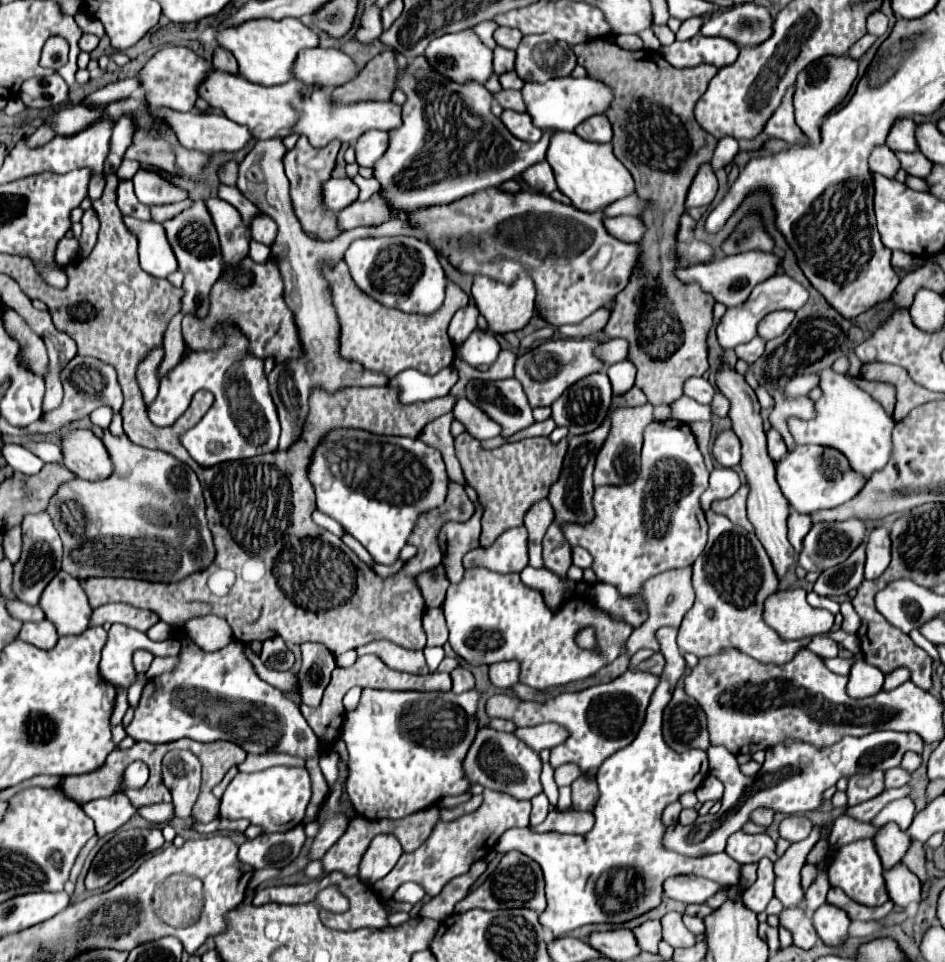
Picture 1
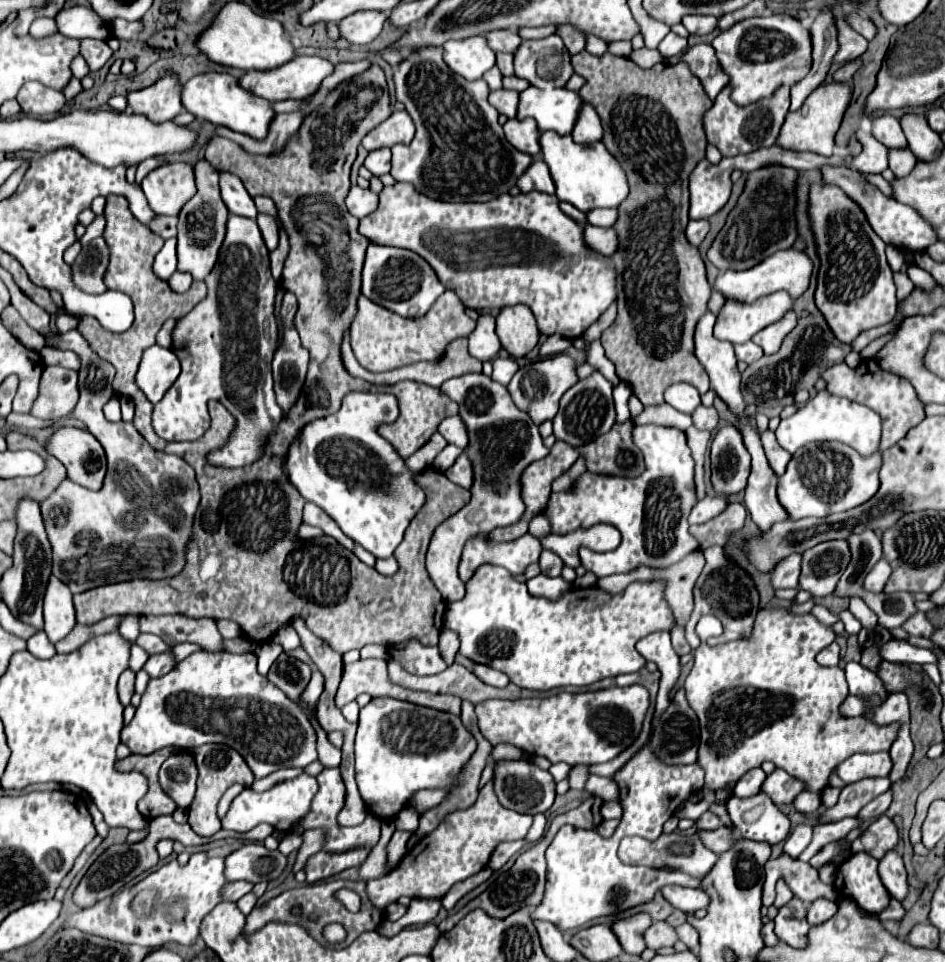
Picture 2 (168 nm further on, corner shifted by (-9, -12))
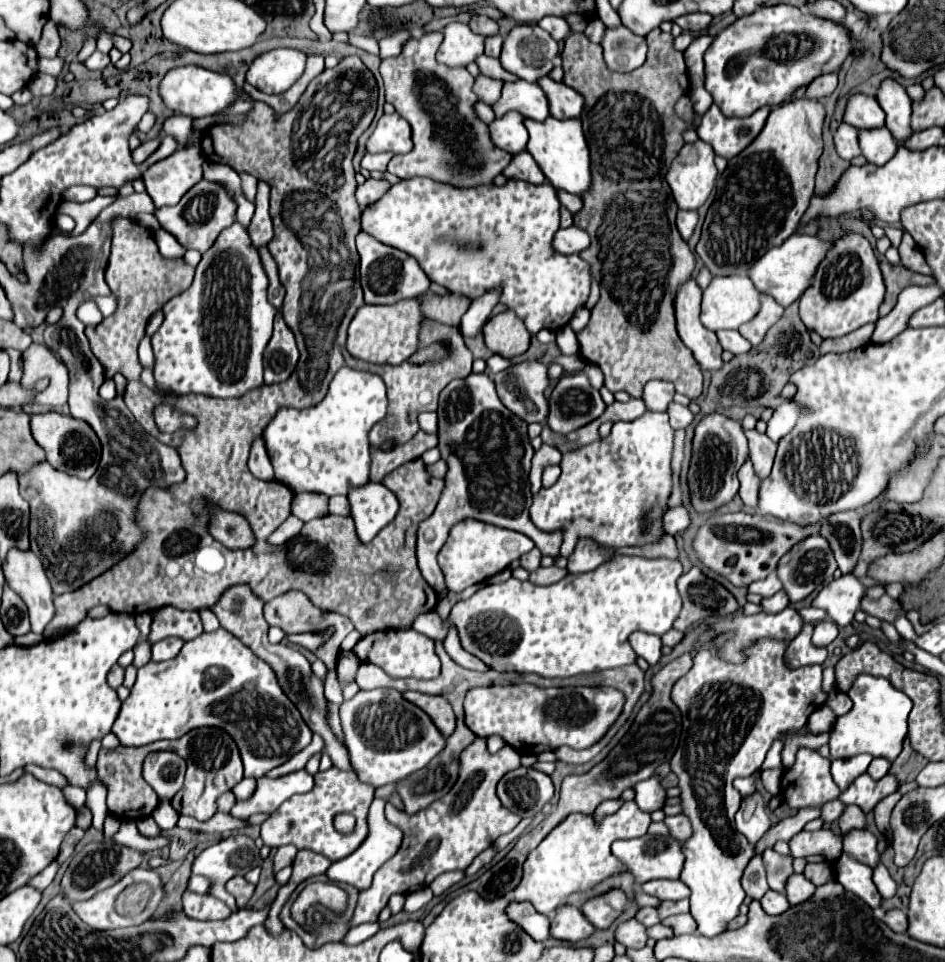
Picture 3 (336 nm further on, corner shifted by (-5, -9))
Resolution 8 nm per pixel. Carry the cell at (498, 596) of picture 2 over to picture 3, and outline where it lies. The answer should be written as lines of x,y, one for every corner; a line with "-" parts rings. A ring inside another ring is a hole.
617,555
597,567
597,571
579,575
567,573
561,581
547,587
537,587
529,581
517,579
487,585
469,599
453,605
449,621
457,627
463,649
479,657
489,669
501,673
537,673
551,679
615,669
635,663
637,659
627,641
633,631
663,635
673,627
673,621
681,611
681,597
675,585
681,573
681,563
673,559
639,559

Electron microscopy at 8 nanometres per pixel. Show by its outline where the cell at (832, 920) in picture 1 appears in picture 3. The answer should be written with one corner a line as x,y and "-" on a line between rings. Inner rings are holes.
793,873
785,883
785,895
791,905
811,899
813,891
815,891
815,885
811,881
807,881
801,873

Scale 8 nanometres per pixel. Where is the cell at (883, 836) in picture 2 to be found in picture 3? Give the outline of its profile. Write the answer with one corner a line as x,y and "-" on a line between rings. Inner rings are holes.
845,805
847,811
843,811
843,815
837,819
841,831
849,831
849,829
865,829
865,815
859,807
855,805

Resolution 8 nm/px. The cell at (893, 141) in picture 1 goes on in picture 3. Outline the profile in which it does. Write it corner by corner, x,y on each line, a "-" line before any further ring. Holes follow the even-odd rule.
855,93
847,101
843,121
851,123
857,129
873,129
885,125
885,113
875,97

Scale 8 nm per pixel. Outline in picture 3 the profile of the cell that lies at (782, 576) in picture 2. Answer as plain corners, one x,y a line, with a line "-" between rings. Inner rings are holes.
771,573
765,581
755,581
755,583
751,583
751,585
747,587
749,593
761,595
761,597
771,597
771,595
775,595
779,589
781,589
781,581
777,579
775,573

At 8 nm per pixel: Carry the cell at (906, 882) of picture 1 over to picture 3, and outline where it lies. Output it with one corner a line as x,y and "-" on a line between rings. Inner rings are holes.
849,831
843,833
843,853
851,855
859,863
865,863
869,867
875,867
877,861
881,859
881,853
875,849
877,839
869,831

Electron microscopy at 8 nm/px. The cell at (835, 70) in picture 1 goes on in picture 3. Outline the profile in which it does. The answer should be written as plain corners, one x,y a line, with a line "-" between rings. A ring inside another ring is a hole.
793,99
773,107
755,141
727,161
695,247
711,275
747,275
757,259
797,231
815,189
817,159
823,153
823,119
825,109
819,101

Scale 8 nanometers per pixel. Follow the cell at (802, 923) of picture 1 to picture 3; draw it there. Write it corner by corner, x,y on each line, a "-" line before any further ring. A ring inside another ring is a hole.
771,889
761,897
761,905
763,905
765,913
769,913
769,915
779,915
779,913
789,909
787,897
783,893
777,893
777,891
771,891

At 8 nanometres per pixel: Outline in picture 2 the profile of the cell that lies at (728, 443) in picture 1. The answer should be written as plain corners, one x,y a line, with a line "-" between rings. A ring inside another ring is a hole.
725,426
717,432
711,444
711,482
717,494
737,494
747,486
749,454
743,446
741,432
735,426

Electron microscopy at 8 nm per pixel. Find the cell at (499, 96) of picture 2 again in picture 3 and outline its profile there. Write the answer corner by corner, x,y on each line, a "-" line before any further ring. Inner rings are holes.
477,75
475,77
475,83
473,83
475,95
483,103
487,103
487,105
493,105
499,99
501,87
503,87
503,81
499,81
499,79
487,79
485,75

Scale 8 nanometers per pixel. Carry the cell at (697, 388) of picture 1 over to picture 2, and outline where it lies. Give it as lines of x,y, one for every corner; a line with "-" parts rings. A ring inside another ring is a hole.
675,384
665,390
665,402
677,408
679,412
695,412
701,404
701,394
691,384

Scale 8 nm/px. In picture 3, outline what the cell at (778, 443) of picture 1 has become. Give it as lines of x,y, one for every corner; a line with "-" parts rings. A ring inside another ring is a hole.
745,431
745,437
749,441
749,453
751,453
751,463
753,469
757,473
759,479
765,479
771,473
773,467
773,459
775,459
775,451
777,451
777,443
773,443
767,435
753,431

